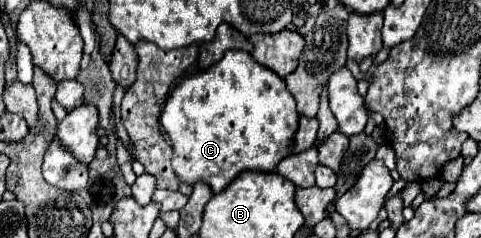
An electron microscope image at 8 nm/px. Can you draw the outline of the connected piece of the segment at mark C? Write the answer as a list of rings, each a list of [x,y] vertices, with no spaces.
[[[226,51],[216,65],[182,79],[174,87],[164,105],[160,125],[168,133],[174,149],[172,169],[176,177],[190,185],[204,181],[210,185],[212,193],[220,193],[242,171],[274,171],[276,165],[290,155],[290,145],[294,145],[294,133],[298,129],[298,117],[296,101],[286,89],[284,79],[258,65],[250,53]]]

